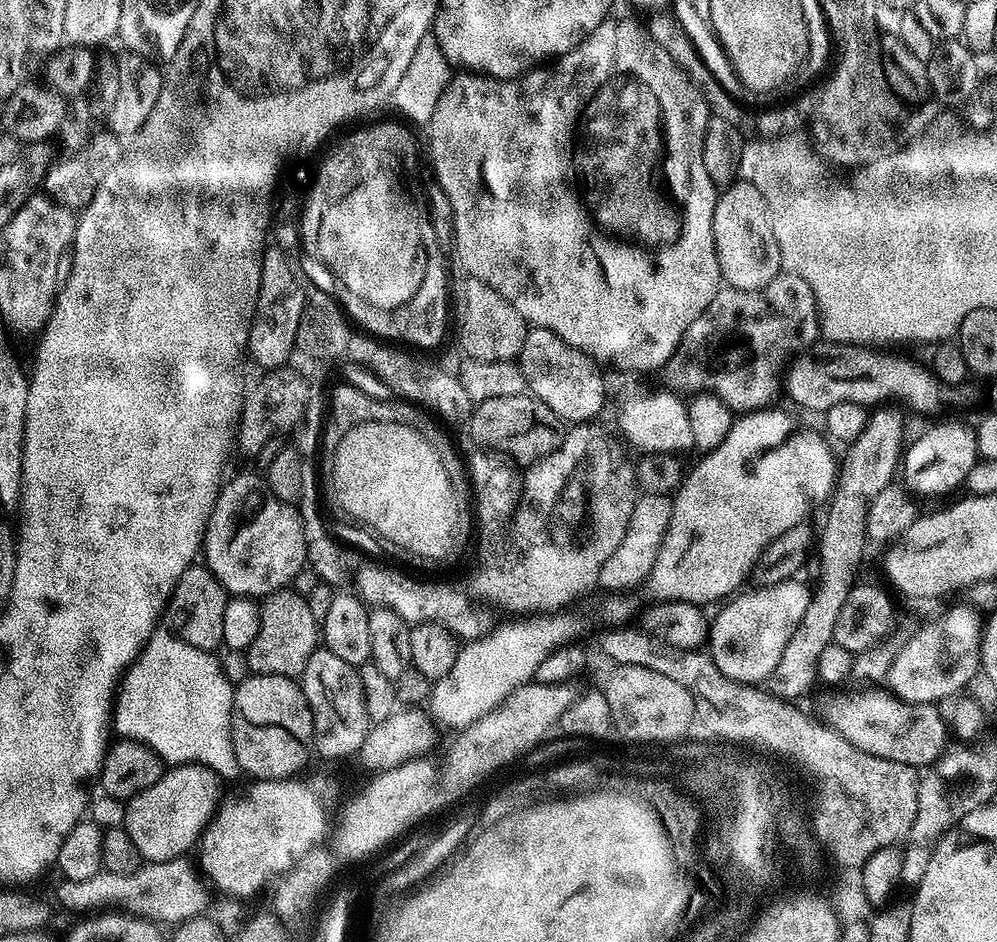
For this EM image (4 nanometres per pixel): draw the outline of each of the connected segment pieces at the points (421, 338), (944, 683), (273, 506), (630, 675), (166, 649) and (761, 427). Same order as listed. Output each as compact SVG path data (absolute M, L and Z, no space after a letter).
M441 247L441 248L422 248L422 259L424 262L424 273L422 274L422 282L418 286L418 290L414 290L414 294L411 296L411 298L409 298L409 300L407 300L405 304L403 304L400 308L395 309L395 311L393 311L393 312L389 311L389 309L379 308L378 306L374 306L370 302L366 302L366 298L358 298L358 294L354 294L353 292L351 292L351 290L349 290L346 287L343 287L343 286L337 287L338 290L337 290L337 292L334 292L334 299L335 299L336 303L340 305L344 315L348 317L349 321L351 321L351 323L353 325L355 325L355 327L357 329L359 329L358 327L360 327L361 330L364 331L361 333L367 334L369 337L375 338L381 342L392 342L392 341L395 341L394 338L395 338L396 332L397 332L397 334L400 335L401 338L404 339L406 343L413 344L413 346L416 348L436 348L439 346L440 343L443 342L444 332L448 332L449 328L450 328L450 326L444 321L444 308L443 308L445 302L450 299L450 280L449 280L449 284L448 284L448 268L446 265L444 265L444 255L445 254L446 254L446 252L443 247Z
M964 608L944 612L937 620L922 625L900 649L895 649L886 677L887 691L906 704L936 704L963 693L981 671L981 631L981 617Z
M240 472L233 480L225 479L212 507L208 524L204 528L202 560L212 577L233 597L263 598L271 592L281 591L297 574L305 571L307 544L301 513L291 503L268 491L265 481L252 472Z
M626 664L615 669L608 685L602 688L606 702L610 702L610 714L617 733L621 732L628 740L680 740L692 728L692 720L697 719L698 709L692 696L678 682L658 674L658 670L643 668L637 664Z
M153 631L139 655L127 665L123 673L124 692L117 691L110 724L116 727L116 736L137 740L154 749L165 765L200 764L221 778L241 775L238 758L232 745L232 693L234 686L222 674L219 659L213 653L203 652L177 638L171 631Z
M776 406L733 419L730 434L722 438L722 446L703 453L700 461L687 469L684 481L672 496L670 526L650 577L657 601L677 600L701 606L709 606L715 600L727 601L745 587L744 579L747 576L749 579L766 546L786 534L786 530L805 523L812 507L823 505L831 497L838 481L838 456L832 453L833 445L817 429L816 432L799 428Z

